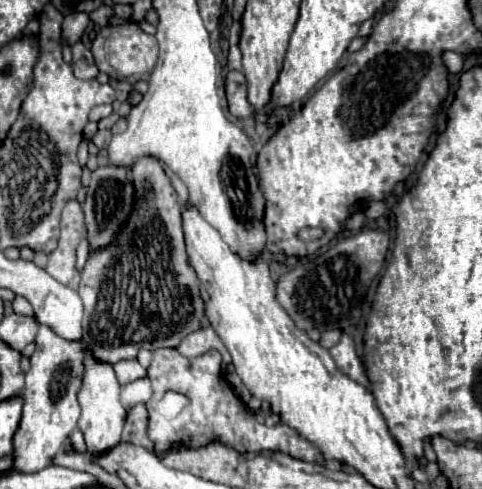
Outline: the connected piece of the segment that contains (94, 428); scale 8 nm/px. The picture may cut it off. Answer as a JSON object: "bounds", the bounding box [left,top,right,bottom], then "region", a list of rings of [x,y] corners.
{"bounds":[79,354,127,456],"region":[[[87,354],[87,358],[85,358],[85,376],[83,376],[81,392],[79,392],[79,404],[81,404],[79,430],[85,436],[87,452],[93,456],[99,456],[99,454],[115,448],[121,442],[121,430],[123,430],[127,412],[119,400],[119,382],[115,378],[113,366],[97,362],[91,354]]]}

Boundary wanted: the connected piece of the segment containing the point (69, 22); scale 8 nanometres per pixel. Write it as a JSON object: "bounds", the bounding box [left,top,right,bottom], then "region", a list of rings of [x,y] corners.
{"bounds":[63,12,89,46],"region":[[[75,12],[75,14],[65,16],[65,20],[63,20],[63,42],[71,44],[71,46],[75,42],[79,42],[87,24],[89,24],[89,14],[85,14],[85,12]]]}

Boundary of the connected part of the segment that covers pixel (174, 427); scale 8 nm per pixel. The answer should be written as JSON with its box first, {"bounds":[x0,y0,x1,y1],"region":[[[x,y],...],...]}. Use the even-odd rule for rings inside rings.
{"bounds":[147,348,325,464],"region":[[[161,348],[153,352],[153,362],[147,368],[149,380],[153,384],[153,398],[151,404],[163,398],[167,390],[179,392],[189,398],[189,404],[183,408],[179,416],[163,416],[159,412],[159,405],[148,410],[149,412],[149,436],[155,442],[155,452],[161,456],[165,450],[173,444],[187,444],[187,446],[205,446],[211,438],[217,438],[225,442],[227,446],[233,446],[237,452],[243,450],[281,450],[293,458],[307,460],[307,462],[321,462],[325,464],[321,452],[317,446],[313,446],[309,440],[301,438],[293,428],[285,424],[277,424],[273,428],[259,424],[255,416],[245,408],[245,404],[239,400],[239,396],[233,394],[231,386],[225,380],[225,374],[221,370],[221,354],[217,350],[209,350],[207,354],[185,358],[173,348]]]}

